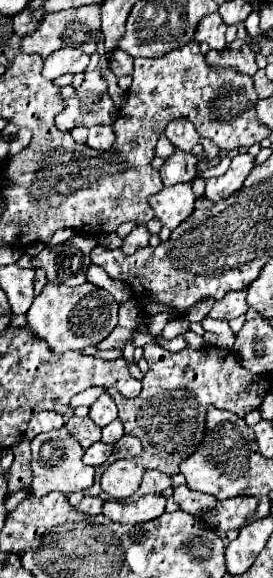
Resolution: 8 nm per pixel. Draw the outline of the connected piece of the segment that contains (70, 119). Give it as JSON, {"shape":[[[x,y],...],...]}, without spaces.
{"shape":[[[98,71],[86,73],[84,89],[76,91],[76,97],[66,99],[66,109],[56,117],[56,125],[62,131],[70,131],[76,125],[112,125],[118,109],[114,107],[104,81]]]}

